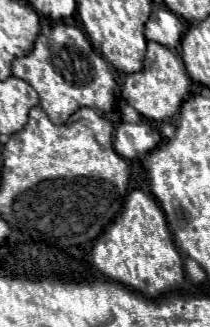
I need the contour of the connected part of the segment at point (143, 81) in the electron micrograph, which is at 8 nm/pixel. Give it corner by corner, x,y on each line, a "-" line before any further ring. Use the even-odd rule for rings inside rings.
149,41
145,61
143,61
143,69
145,71
137,71
137,73
127,75
127,79
121,87
121,95
127,99
127,103
131,107
135,107
143,117
147,117
151,121
171,119
179,111
179,107
181,107
181,103
189,91
189,85
191,85
191,79
185,71
181,57
177,57
175,53
171,53
163,45

